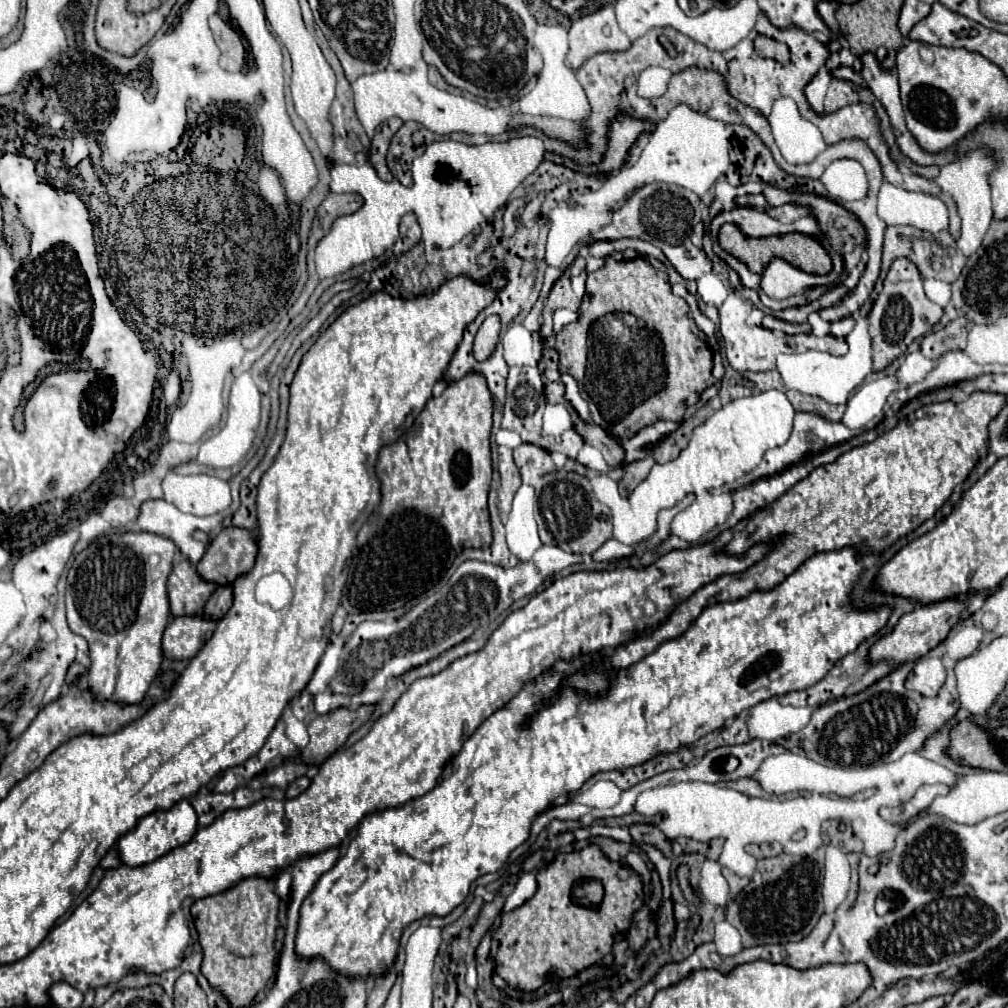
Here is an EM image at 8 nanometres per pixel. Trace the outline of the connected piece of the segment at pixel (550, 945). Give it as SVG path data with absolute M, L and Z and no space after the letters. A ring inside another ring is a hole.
M588 845L582 851L576 853L560 853L552 863L542 867L538 871L538 891L536 895L526 901L524 905L502 913L502 925L494 933L498 939L500 947L496 953L496 973L508 983L508 987L518 989L518 991L536 991L546 977L556 975L556 977L574 977L580 971L600 963L604 955L610 953L614 945L614 937L618 933L626 933L632 915L642 907L642 879L636 871L624 871L620 863L610 861L598 845ZM578 879L596 879L604 887L604 899L598 909L586 909L586 907L576 907L570 901L570 887Z

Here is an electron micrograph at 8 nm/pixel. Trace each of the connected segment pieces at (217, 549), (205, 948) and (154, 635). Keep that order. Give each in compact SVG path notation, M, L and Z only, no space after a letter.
M238 527L222 529L222 533L206 549L206 555L196 565L198 575L204 581L216 585L232 585L240 575L254 567L258 545L252 541L252 533Z
M258 877L244 879L236 887L228 889L224 893L212 895L212 897L198 899L192 905L192 917L196 923L202 953L204 953L202 975L208 979L212 989L220 991L226 997L226 1001L232 1007L254 1005L256 995L260 991L264 991L264 987L274 971L274 959L276 959L274 939L276 939L276 927L278 927L276 915L278 915L278 897L274 893L274 879L258 879Z
M114 533L114 535L104 535L104 537L98 537L90 547L86 547L82 553L76 555L70 571L68 571L68 587L66 587L66 609L68 609L68 625L70 629L84 637L90 645L90 659L92 659L92 665L90 665L90 671L86 675L88 679L88 689L94 693L96 699L100 701L114 701L114 703L120 703L120 705L134 705L134 703L142 703L146 699L146 693L160 669L160 663L162 663L162 633L170 621L170 605L168 605L168 593L166 593L166 581L168 581L168 575L172 571L172 565L174 565L174 559L176 559L176 545L166 539L166 537L160 537L160 535L154 535L154 533Z

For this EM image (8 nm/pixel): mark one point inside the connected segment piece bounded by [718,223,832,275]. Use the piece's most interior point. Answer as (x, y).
(799, 250)

